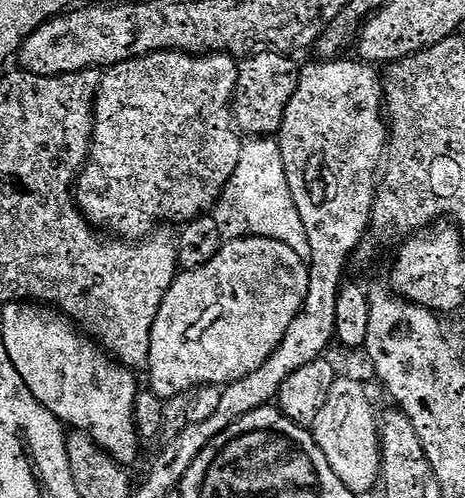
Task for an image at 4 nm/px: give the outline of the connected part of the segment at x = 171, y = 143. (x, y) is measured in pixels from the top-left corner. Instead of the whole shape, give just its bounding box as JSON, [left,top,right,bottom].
[73,53,244,243]

